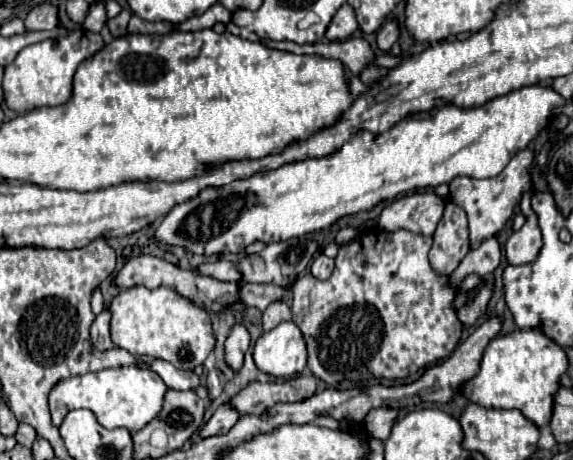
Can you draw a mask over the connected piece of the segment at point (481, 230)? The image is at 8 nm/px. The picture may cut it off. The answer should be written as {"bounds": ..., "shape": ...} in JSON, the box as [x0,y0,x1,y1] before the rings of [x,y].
{"bounds":[449,149,533,249],"shape":[[[525,149],[519,151],[509,165],[493,179],[471,179],[471,177],[455,177],[449,183],[449,201],[459,205],[469,219],[469,247],[477,249],[481,241],[493,237],[497,231],[503,229],[503,225],[511,219],[513,209],[519,205],[523,193],[529,193],[533,189],[531,181],[531,163],[533,163],[533,151]]]}

